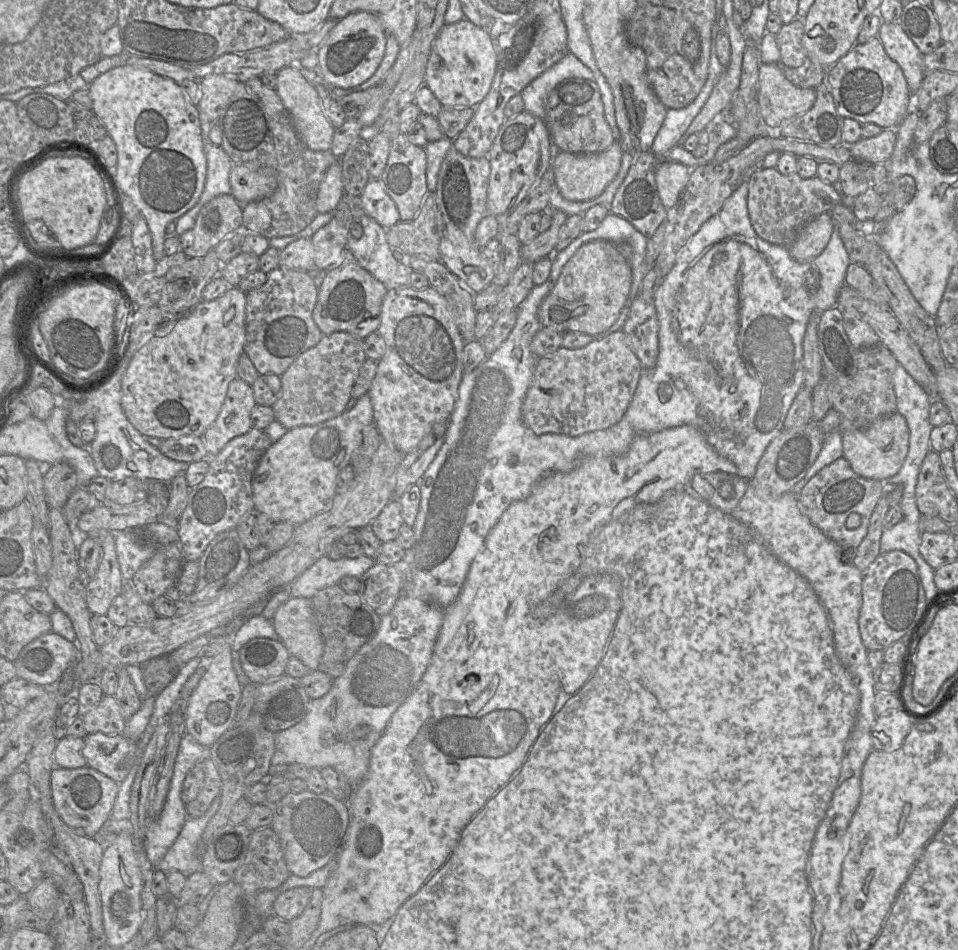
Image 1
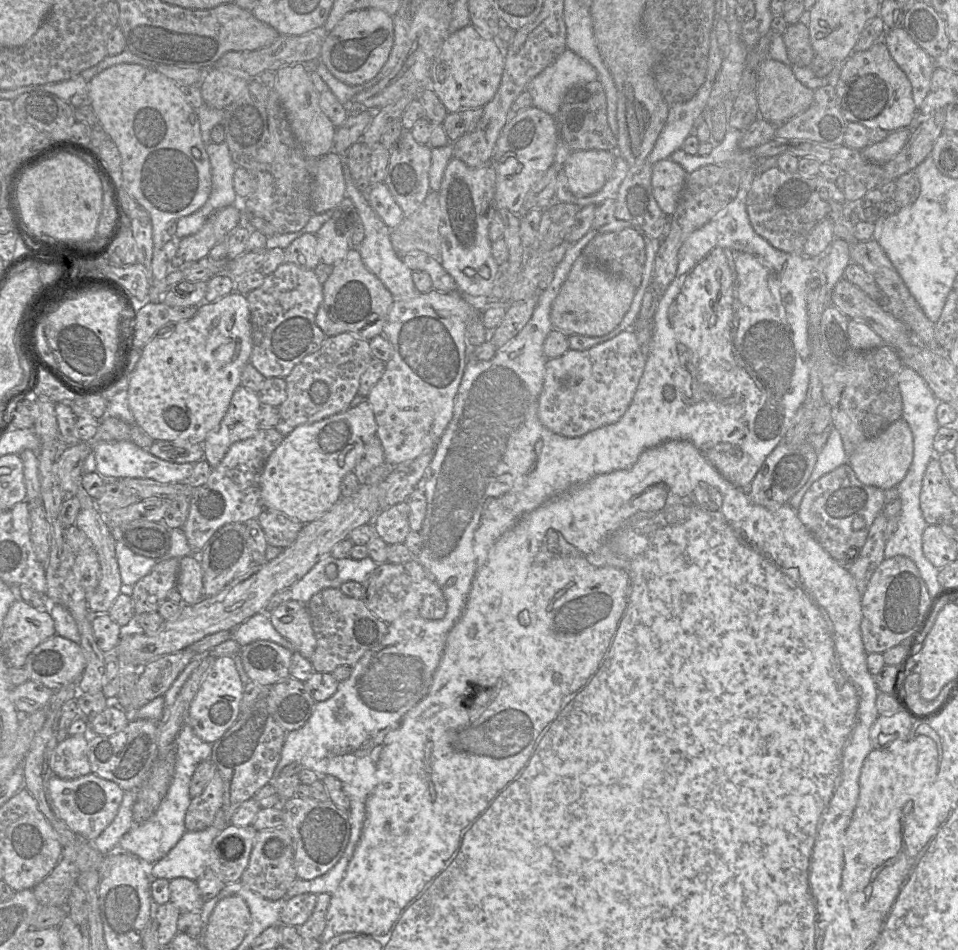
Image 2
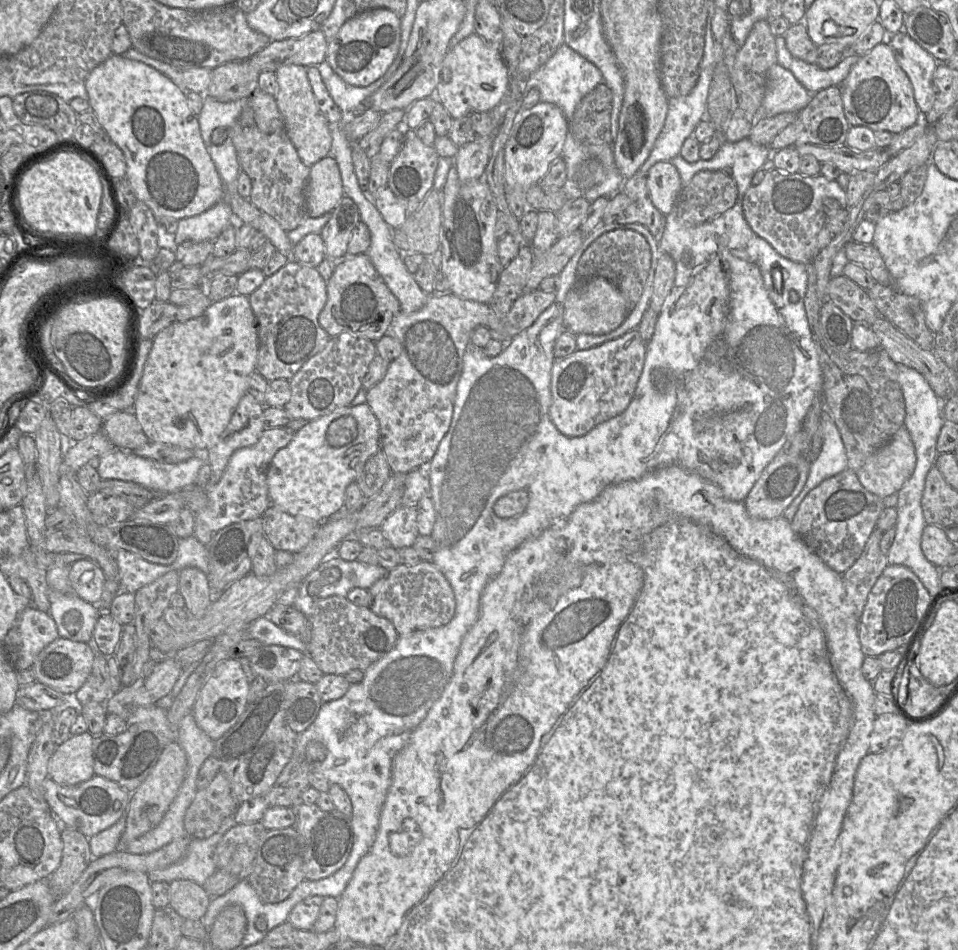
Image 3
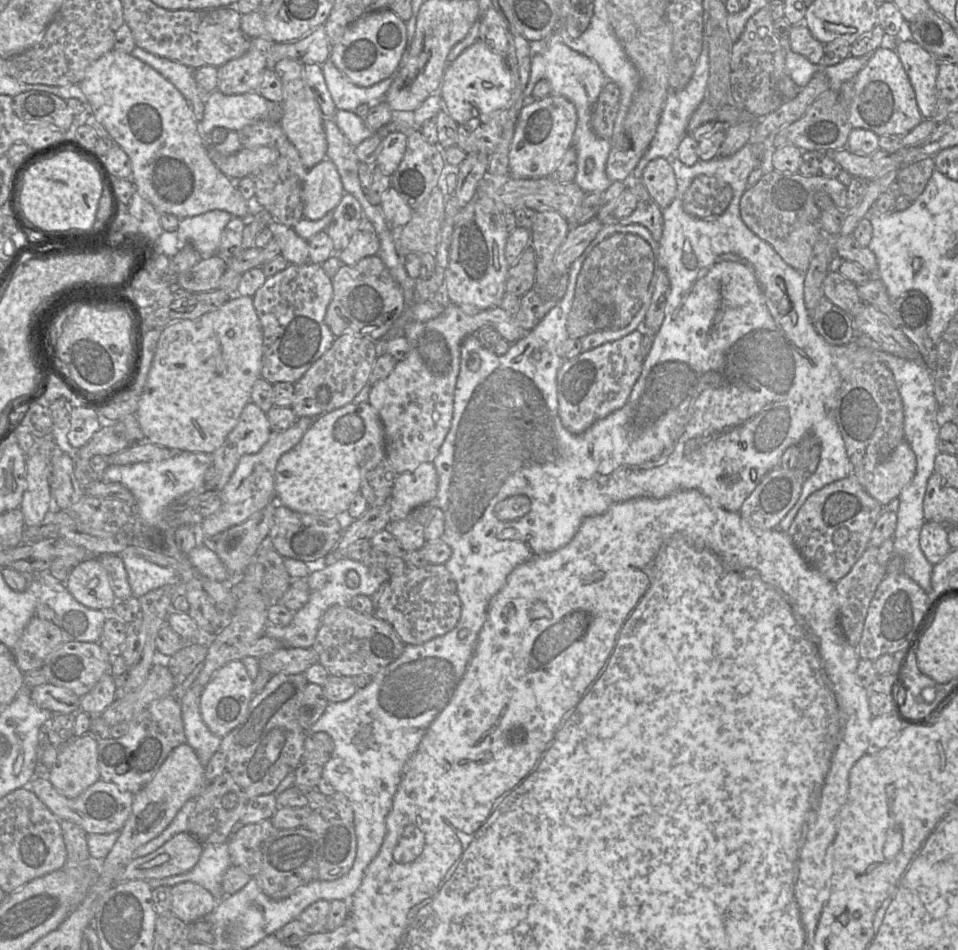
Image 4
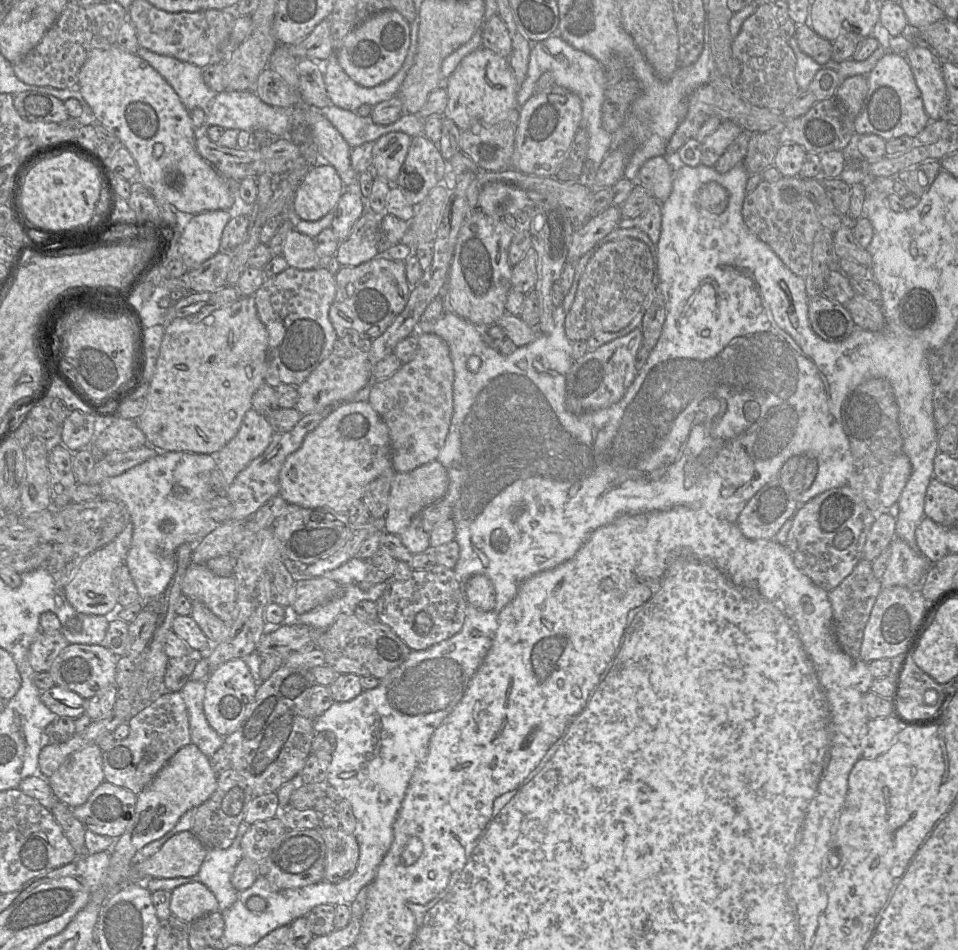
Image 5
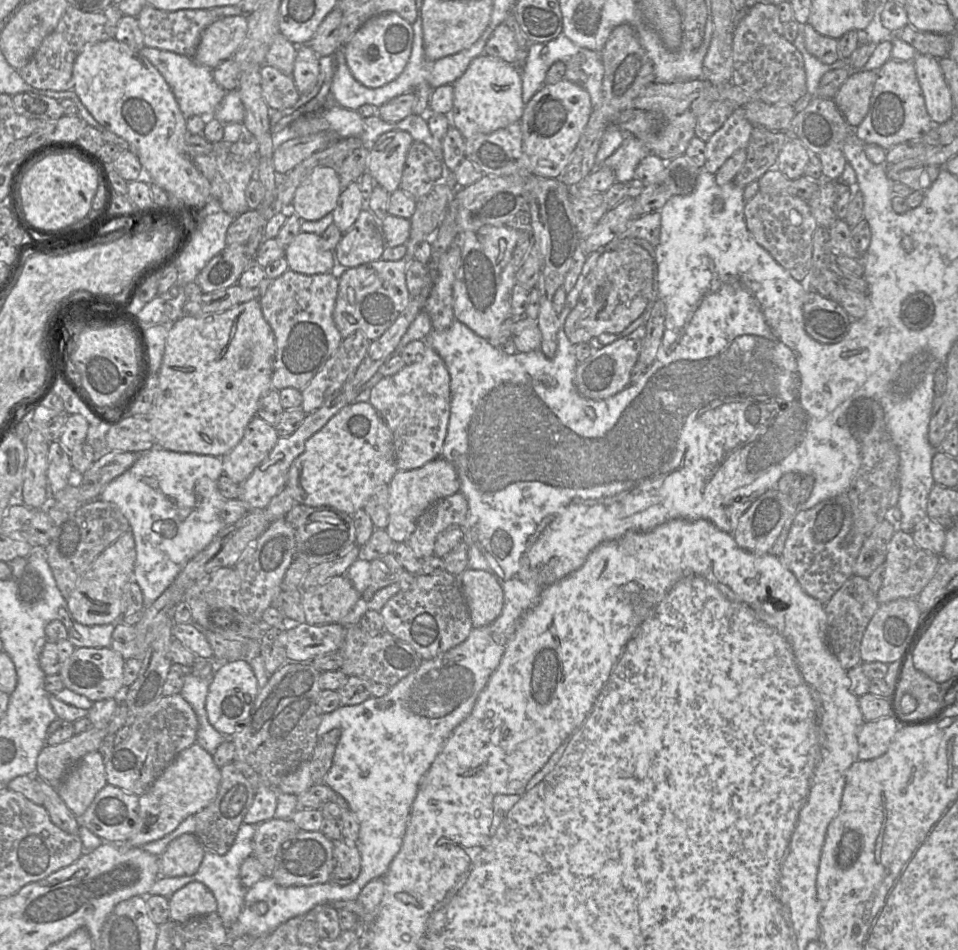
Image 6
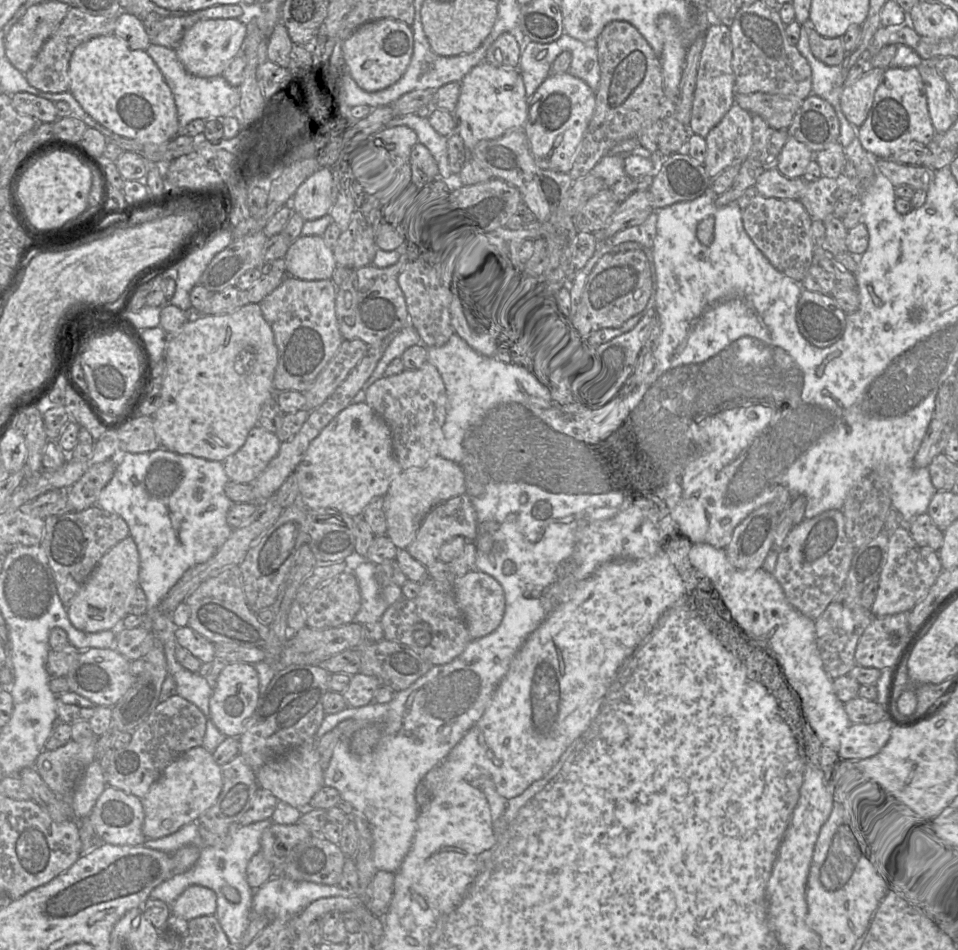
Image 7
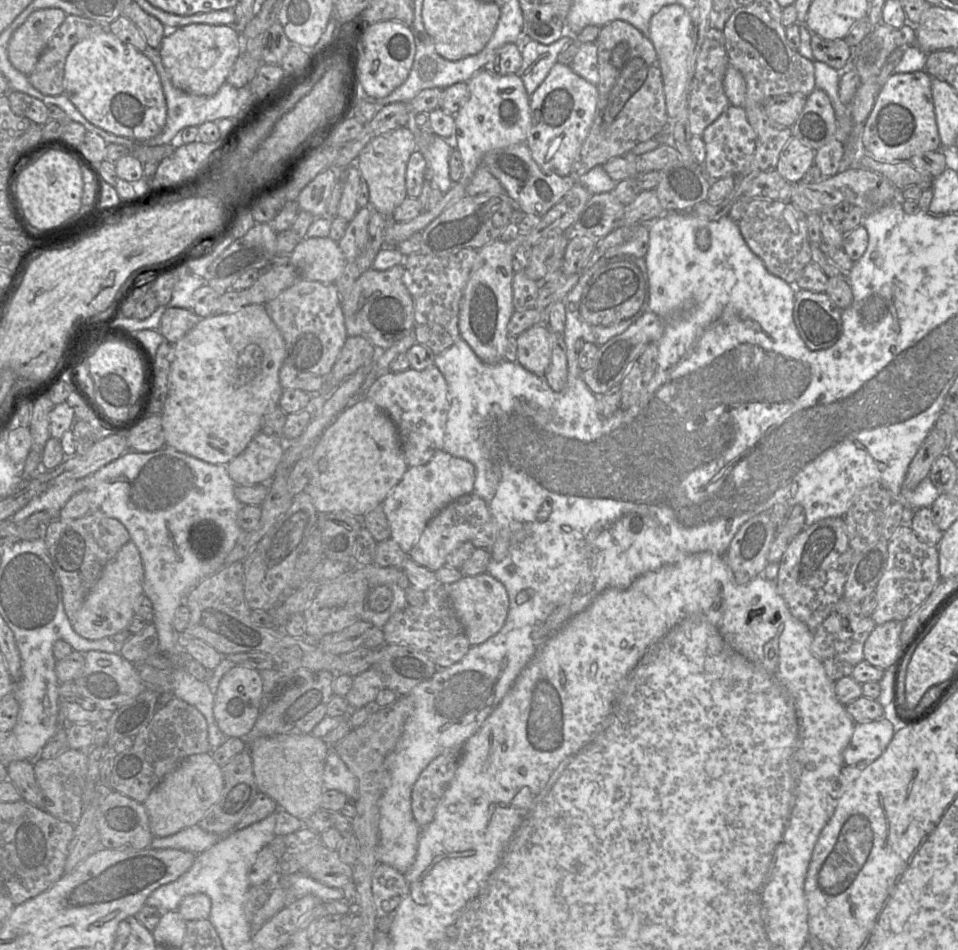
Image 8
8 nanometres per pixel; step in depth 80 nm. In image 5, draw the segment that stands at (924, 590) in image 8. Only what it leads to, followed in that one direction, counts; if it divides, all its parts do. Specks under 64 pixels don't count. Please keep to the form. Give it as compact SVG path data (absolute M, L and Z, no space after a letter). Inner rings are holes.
M898 538L893 539L889 549L890 556L880 579L882 588L920 588L927 570L934 563L930 563L918 550Z

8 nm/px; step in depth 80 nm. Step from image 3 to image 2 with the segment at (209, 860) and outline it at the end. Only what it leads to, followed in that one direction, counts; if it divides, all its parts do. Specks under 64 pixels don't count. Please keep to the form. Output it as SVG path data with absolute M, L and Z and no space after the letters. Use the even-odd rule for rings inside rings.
M219 809L210 827L196 832L186 831L167 855L154 864L146 864L150 877L199 879L208 870L213 840L229 823L223 810Z

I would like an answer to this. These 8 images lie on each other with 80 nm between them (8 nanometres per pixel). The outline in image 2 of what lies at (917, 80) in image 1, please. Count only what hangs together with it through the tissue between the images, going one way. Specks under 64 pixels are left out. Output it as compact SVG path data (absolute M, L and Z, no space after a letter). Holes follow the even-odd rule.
M904 28L887 30L882 40L894 61L908 77L912 87L912 98L918 111L930 90L931 77L935 69L934 59Z

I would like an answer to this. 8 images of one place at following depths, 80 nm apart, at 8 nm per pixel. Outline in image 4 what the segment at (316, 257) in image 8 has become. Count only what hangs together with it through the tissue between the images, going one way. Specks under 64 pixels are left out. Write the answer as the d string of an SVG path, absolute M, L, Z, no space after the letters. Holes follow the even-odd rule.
M276 220L267 226L281 249L281 255L289 264L303 265L309 261L307 241L296 234L293 227L288 227Z

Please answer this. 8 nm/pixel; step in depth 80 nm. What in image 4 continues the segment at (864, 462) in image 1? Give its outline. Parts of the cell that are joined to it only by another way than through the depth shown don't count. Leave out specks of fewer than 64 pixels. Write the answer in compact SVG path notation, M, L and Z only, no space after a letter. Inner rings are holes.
M904 439L892 453L881 461L870 475L866 492L882 506L898 498L916 471L915 455Z

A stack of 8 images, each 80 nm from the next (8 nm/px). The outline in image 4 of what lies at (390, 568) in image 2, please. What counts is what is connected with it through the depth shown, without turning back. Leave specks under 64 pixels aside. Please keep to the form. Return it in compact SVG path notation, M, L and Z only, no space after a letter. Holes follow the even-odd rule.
M429 564L423 568L407 568L398 577L391 577L371 596L373 615L392 625L405 645L420 645L450 632L461 616L461 601L456 583L444 564Z

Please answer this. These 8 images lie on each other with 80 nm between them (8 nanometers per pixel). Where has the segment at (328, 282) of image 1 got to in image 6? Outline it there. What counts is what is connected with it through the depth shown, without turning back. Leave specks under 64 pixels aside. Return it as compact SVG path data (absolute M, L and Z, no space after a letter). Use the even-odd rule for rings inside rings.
M408 239L408 241L405 244L406 253L405 253L404 257L398 261L383 261L383 260L379 259L374 262L370 262L367 264L360 265L358 267L348 268L348 269L338 268L338 265L337 265L335 275L337 276L337 278L339 280L339 284L338 284L338 295L336 298L336 305L335 305L335 308L333 311L333 319L336 324L337 329L340 332L342 339L347 338L350 334L352 334L356 331L362 331L369 341L371 341L371 342L375 341L375 340L379 339L384 334L384 332L386 332L392 326L392 324L396 321L396 319L400 316L400 314L406 309L406 307L408 306L408 304L410 302L410 294L409 294L409 291L406 286L405 272L406 272L409 262L412 259L414 259L413 255L415 252L415 248L419 243L420 242L412 241L411 239Z

